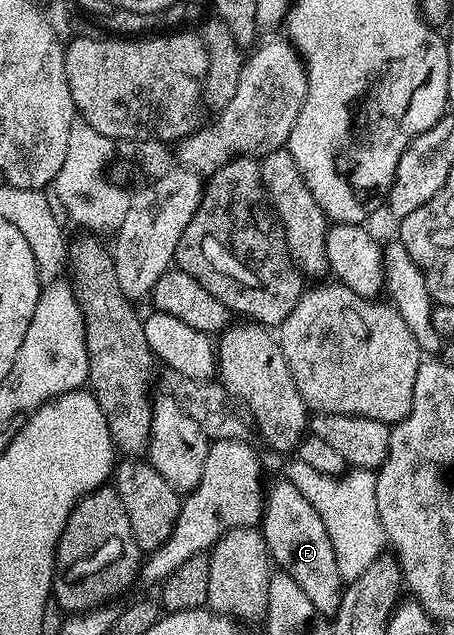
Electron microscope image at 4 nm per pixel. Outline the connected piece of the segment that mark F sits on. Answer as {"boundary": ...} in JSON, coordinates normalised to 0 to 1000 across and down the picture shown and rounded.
{"boundary":[[[612,754],[601,765],[590,765],[584,809],[575,814],[570,831],[584,844],[599,888],[637,902],[650,918],[663,921],[700,967],[740,965],[756,932],[753,891],[738,880],[729,843],[720,843],[720,830],[711,830],[703,805],[667,786],[667,778],[639,757]]]}

